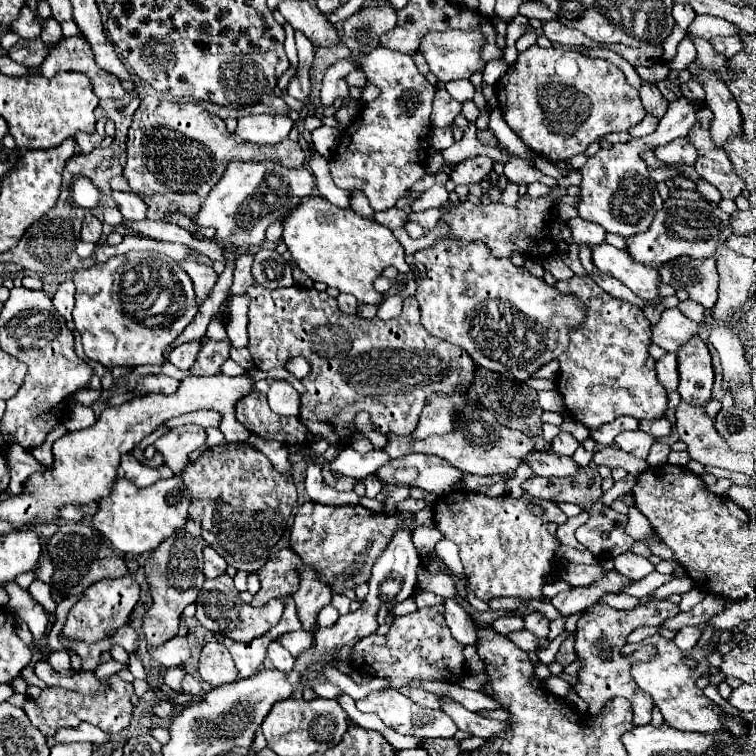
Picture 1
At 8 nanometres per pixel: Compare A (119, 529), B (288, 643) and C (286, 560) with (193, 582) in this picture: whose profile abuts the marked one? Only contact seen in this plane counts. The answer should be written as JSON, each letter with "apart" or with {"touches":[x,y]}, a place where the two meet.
{"A":{"touches":[169,537]},"B":"apart","C":"apart"}

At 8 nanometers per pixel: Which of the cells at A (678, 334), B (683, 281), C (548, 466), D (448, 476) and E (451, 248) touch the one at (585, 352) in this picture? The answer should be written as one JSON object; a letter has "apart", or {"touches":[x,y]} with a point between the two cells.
{"A":{"touches":[650,334]},"B":"apart","C":"apart","D":"apart","E":{"touches":[582,320]}}

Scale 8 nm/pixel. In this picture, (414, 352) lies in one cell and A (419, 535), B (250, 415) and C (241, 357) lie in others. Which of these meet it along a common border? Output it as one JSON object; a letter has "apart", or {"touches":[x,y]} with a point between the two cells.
{"A":"apart","B":{"touches":[305,426]},"C":{"touches":[251,356]}}

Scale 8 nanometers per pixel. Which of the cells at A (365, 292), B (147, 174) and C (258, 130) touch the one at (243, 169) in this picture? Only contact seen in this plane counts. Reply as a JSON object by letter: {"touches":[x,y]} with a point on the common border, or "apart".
{"A":{"touches":[297,205]},"B":{"touches":[217,182]},"C":"apart"}

